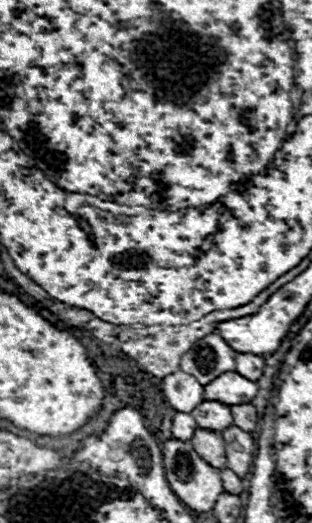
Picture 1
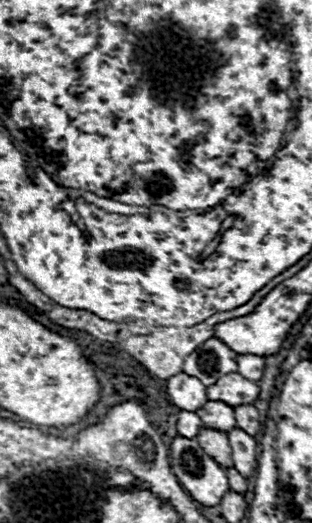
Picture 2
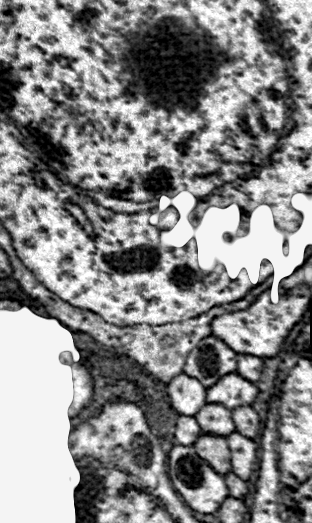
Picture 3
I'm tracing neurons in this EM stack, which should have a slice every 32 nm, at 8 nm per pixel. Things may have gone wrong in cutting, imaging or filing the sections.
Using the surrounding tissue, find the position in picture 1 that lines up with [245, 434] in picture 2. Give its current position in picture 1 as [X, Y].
[242, 434]

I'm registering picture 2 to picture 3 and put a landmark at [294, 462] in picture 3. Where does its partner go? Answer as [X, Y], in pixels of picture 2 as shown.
[293, 464]

